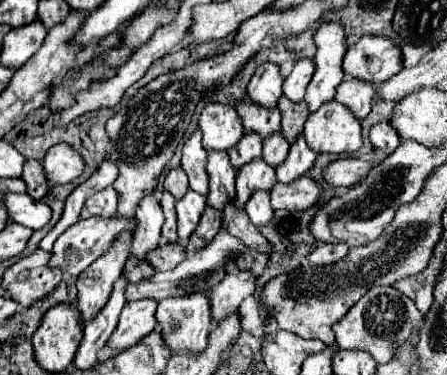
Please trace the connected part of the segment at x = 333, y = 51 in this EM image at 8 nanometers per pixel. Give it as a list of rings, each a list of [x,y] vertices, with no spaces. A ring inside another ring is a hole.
[[[321,24],[315,32],[317,56],[315,56],[315,74],[307,86],[305,102],[311,112],[317,112],[323,104],[335,98],[337,86],[343,82],[345,74],[341,60],[345,56],[343,28],[339,24]]]

